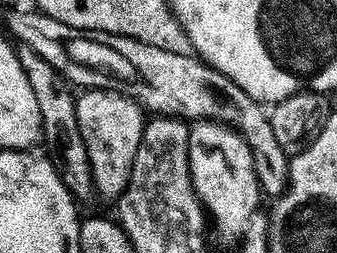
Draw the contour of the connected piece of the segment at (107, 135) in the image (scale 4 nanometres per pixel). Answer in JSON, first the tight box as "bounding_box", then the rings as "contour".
{"bounding_box":[75,88,147,202],"contour":[[[91,88],[75,99],[76,122],[90,164],[93,191],[110,202],[117,201],[126,188],[136,150],[140,146],[147,117],[137,100],[119,90]]]}

